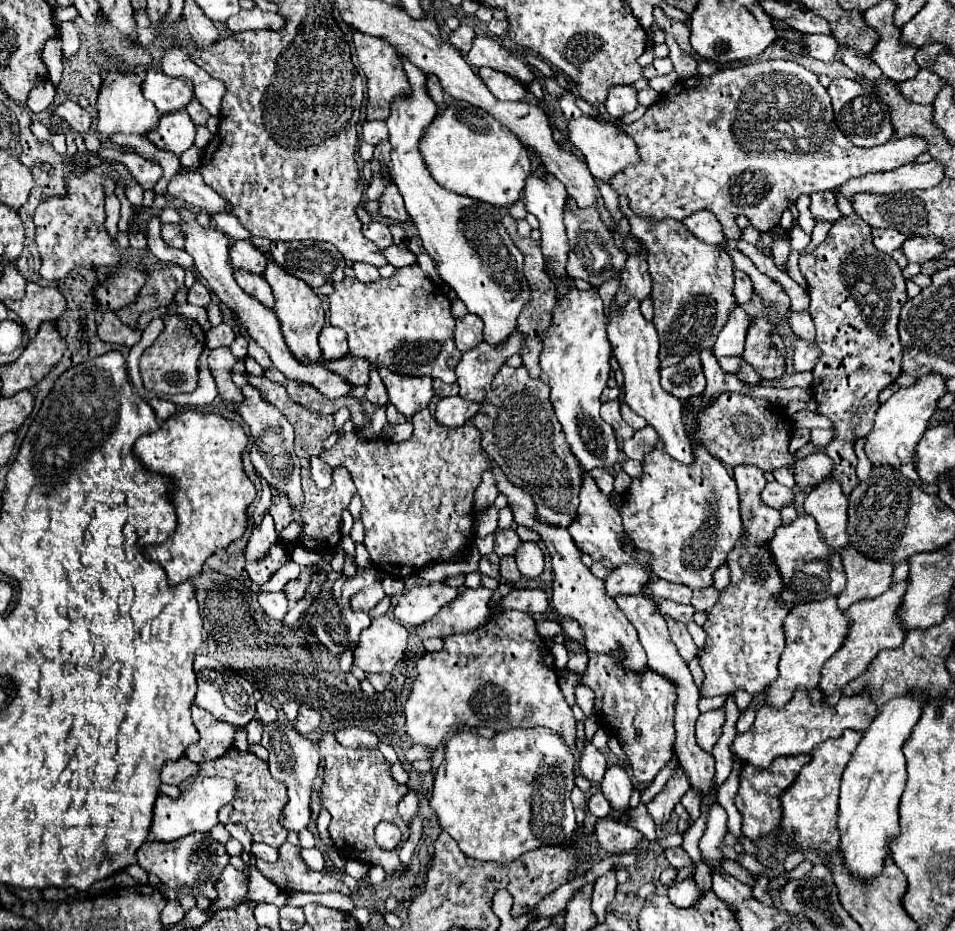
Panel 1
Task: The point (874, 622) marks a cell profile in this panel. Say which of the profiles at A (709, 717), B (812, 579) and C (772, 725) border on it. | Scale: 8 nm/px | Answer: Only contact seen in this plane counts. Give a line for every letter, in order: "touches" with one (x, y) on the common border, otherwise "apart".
A: apart
B: apart
C: touches (826, 701)

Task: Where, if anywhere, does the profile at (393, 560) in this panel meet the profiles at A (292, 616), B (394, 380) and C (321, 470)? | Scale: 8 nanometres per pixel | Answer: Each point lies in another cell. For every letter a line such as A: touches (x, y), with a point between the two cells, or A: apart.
A: apart
B: touches (419, 410)
C: touches (325, 462)

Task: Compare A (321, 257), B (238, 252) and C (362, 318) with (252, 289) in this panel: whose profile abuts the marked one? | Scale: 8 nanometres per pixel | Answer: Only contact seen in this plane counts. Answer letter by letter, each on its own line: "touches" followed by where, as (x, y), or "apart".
A: apart
B: touches (248, 272)
C: apart

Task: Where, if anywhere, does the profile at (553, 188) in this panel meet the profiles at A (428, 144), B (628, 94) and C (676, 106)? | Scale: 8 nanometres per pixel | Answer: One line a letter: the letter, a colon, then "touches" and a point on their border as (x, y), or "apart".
A: touches (524, 182)
B: apart
C: apart

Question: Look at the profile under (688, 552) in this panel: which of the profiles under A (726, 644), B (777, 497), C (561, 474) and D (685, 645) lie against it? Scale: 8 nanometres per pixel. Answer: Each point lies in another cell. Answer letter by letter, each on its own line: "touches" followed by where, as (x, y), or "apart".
A: touches (741, 519)
B: apart
C: apart
D: apart

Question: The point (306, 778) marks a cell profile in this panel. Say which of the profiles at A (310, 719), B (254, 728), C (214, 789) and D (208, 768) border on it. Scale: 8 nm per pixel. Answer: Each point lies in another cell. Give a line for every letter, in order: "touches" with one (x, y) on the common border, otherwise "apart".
A: touches (299, 732)
B: touches (262, 732)
C: apart
D: touches (286, 795)

